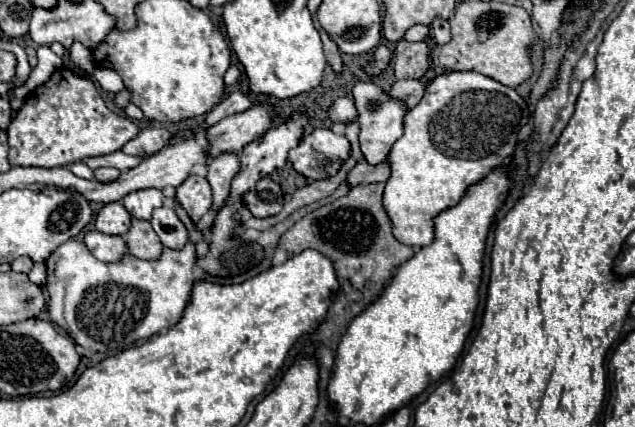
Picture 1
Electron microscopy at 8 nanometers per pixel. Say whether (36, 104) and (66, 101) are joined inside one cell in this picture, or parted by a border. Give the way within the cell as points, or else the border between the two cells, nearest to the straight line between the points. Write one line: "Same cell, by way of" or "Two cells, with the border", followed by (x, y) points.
Same cell, by way of (59, 92)

